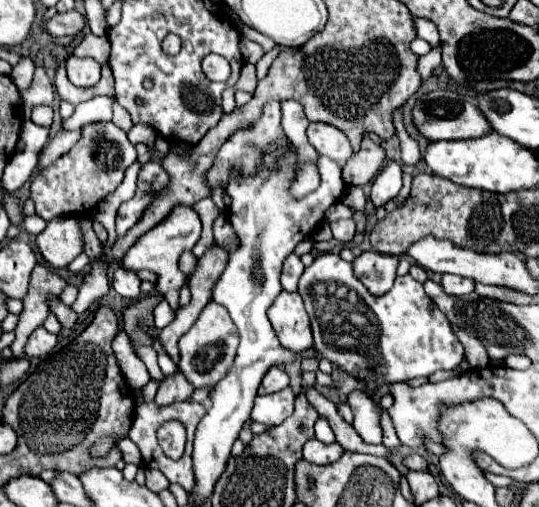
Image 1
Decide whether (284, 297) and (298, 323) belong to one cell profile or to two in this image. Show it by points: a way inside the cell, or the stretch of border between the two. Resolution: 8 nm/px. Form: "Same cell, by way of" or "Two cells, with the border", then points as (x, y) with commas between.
Same cell, by way of (300, 322)

